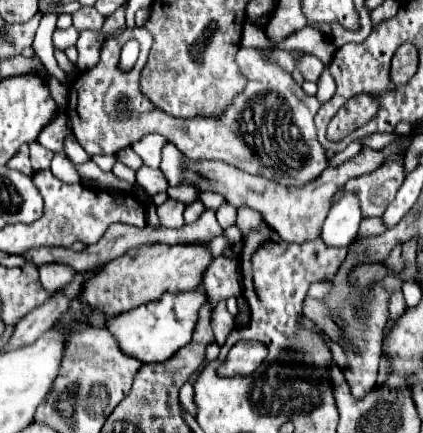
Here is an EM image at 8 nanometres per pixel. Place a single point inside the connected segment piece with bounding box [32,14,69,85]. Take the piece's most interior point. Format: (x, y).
(42, 44)

